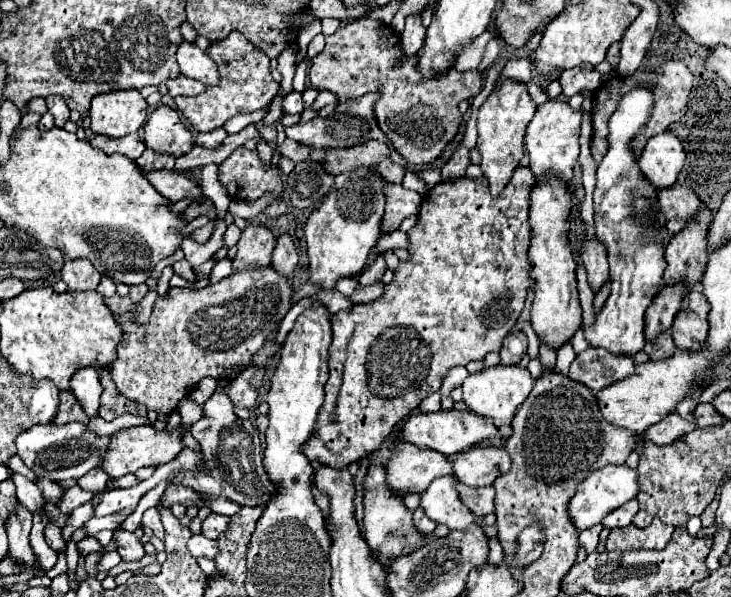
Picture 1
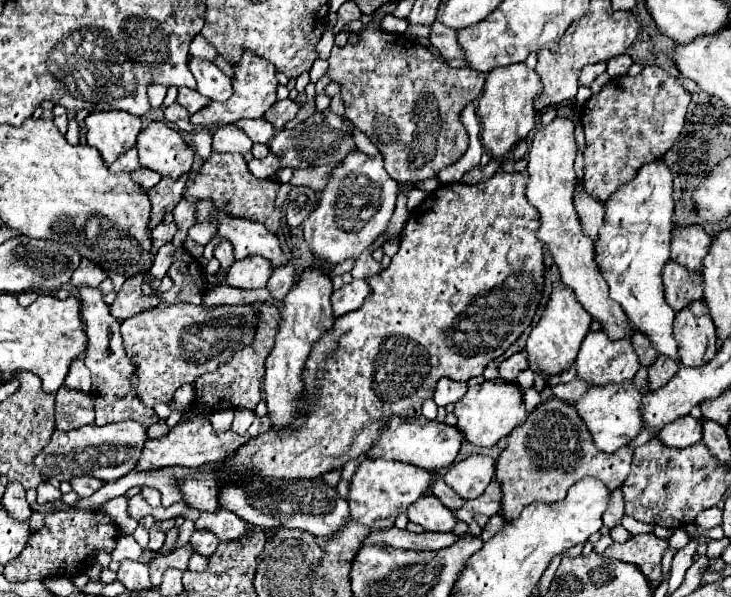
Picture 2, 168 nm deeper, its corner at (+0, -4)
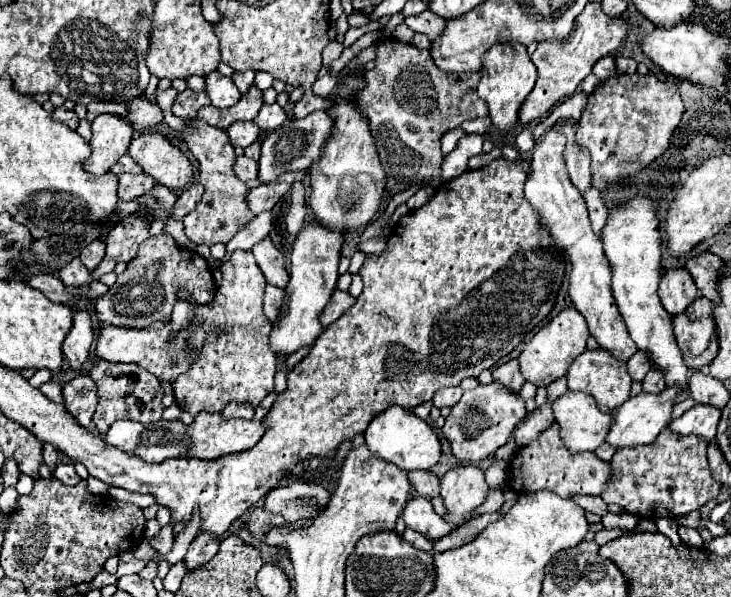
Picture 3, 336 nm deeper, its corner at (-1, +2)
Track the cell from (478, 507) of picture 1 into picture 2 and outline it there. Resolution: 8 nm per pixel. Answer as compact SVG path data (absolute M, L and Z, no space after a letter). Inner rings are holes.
M436 480L436 484L432 484L432 494L436 494L442 502L444 502L444 506L448 506L450 510L458 510L458 508L462 508L468 500L464 500L464 498L460 498L444 480Z

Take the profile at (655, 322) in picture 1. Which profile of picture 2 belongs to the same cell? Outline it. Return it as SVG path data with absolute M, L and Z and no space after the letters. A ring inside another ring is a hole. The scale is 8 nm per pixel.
M636 332L636 334L632 336L632 344L634 344L634 350L636 350L638 358L640 358L640 364L650 366L650 364L658 358L658 352L654 350L652 342L648 340L648 336L646 336L644 332Z

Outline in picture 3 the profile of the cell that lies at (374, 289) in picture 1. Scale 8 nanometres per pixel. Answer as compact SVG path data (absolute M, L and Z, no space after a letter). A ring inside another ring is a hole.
M335 290L333 296L331 296L331 300L329 300L329 304L327 304L327 306L323 308L323 312L319 314L319 322L321 322L321 326L327 328L329 324L333 324L333 322L345 312L345 308L353 306L353 302L355 302L355 298L349 296L349 292Z

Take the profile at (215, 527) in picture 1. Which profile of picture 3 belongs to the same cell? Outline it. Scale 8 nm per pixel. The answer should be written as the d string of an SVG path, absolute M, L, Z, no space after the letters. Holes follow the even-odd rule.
M197 536L183 558L185 570L193 572L203 564L207 564L217 554L217 548L219 548L219 540L213 540L213 536Z

